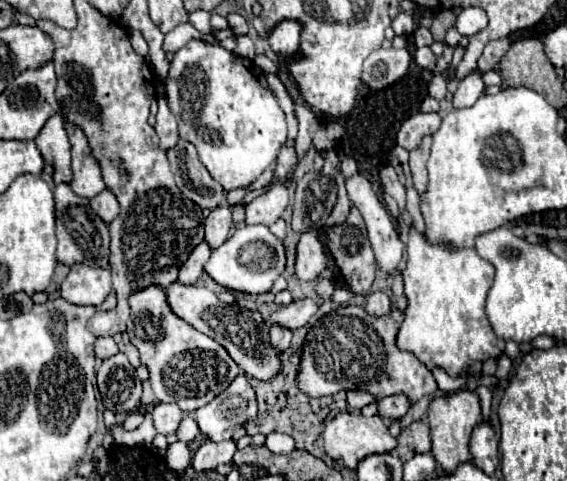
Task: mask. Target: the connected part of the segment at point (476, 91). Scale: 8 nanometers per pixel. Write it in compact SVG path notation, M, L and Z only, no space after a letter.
M473 71L471 75L465 77L465 81L459 83L459 87L457 87L455 95L453 95L453 105L457 109L471 107L481 97L483 89L485 89L485 85L483 85L483 79L481 79L479 71Z

